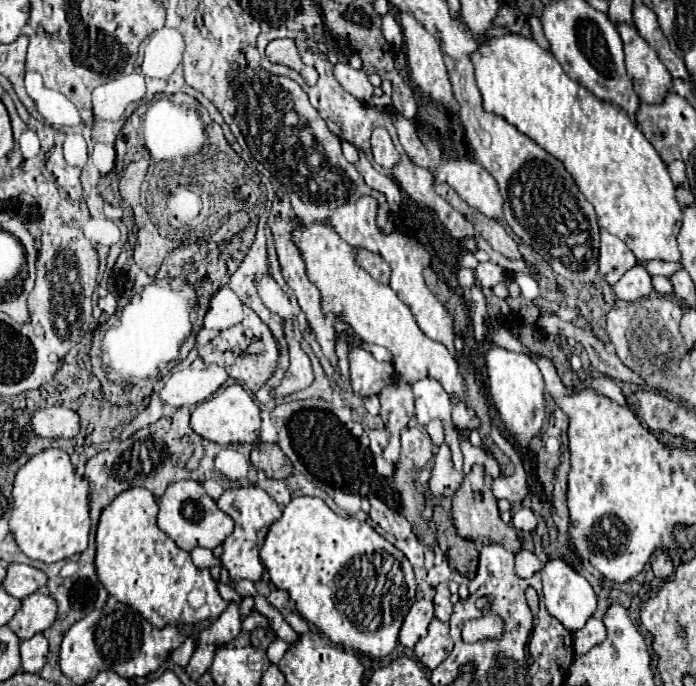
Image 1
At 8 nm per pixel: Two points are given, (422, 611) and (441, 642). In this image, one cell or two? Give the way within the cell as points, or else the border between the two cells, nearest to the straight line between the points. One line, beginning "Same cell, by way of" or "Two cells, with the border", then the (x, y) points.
Two cells, with the border (414, 649), (414, 646), (418, 643), (418, 640), (420, 640), (420, 638), (427, 636), (428, 626), (435, 617)

